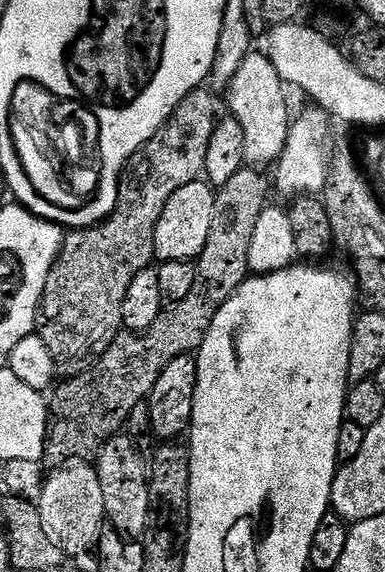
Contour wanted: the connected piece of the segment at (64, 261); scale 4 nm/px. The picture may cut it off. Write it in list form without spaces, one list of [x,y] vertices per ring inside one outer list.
[[[205,89],[192,90],[177,105],[175,112],[163,124],[163,128],[159,128],[159,132],[155,132],[151,141],[141,149],[140,155],[133,159],[133,175],[131,170],[124,179],[117,195],[117,207],[111,217],[98,225],[89,226],[86,230],[69,230],[66,233],[65,243],[62,244],[55,264],[47,276],[39,311],[41,339],[43,344],[47,344],[47,348],[51,348],[53,363],[56,364],[57,373],[62,379],[73,378],[88,370],[109,347],[109,343],[117,337],[122,329],[121,305],[127,296],[127,288],[133,277],[150,269],[154,261],[155,228],[159,224],[159,216],[167,200],[171,200],[171,196],[179,192],[183,184],[196,182],[205,173],[207,148],[219,121],[217,102],[212,94],[214,91]]]

